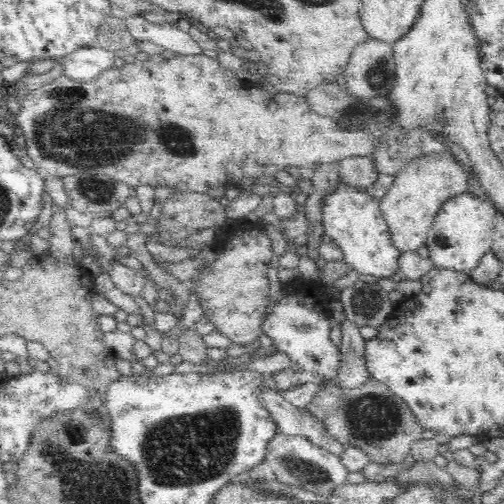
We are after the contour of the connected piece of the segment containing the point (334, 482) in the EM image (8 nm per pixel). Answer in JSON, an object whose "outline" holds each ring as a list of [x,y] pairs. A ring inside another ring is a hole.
{"outline":[[[277,433],[273,440],[268,444],[268,454],[264,458],[270,466],[278,482],[305,488],[310,492],[328,496],[337,486],[346,484],[348,480],[348,467],[335,454],[330,454],[327,450],[312,444],[303,436],[290,436]]]}

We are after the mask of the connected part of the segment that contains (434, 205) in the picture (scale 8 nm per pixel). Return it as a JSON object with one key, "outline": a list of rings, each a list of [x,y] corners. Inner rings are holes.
{"outline":[[[448,148],[439,153],[420,155],[407,162],[393,177],[391,187],[379,200],[382,214],[392,233],[394,245],[402,253],[417,251],[426,246],[432,223],[440,207],[446,200],[468,193],[472,178],[478,179],[478,173],[474,171],[472,162],[468,170],[456,160],[456,156],[448,151]]]}

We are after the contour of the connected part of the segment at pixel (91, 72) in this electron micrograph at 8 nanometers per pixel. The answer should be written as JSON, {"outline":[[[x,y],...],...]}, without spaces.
{"outline":[[[101,46],[80,48],[62,60],[64,74],[74,80],[90,82],[112,67],[115,58],[114,52]]]}

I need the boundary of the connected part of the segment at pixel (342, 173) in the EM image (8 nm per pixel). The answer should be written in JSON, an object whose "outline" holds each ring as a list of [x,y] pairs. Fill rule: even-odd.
{"outline":[[[351,156],[344,158],[339,161],[339,165],[339,182],[344,186],[351,186],[360,191],[364,191],[369,186],[372,186],[379,175],[369,156]]]}

